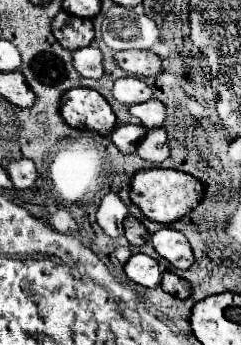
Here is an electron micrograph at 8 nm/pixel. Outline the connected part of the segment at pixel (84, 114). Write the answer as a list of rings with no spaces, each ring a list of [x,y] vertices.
[[[89,87],[69,89],[61,95],[59,115],[69,127],[89,129],[101,135],[109,135],[115,129],[115,113],[109,103]]]

